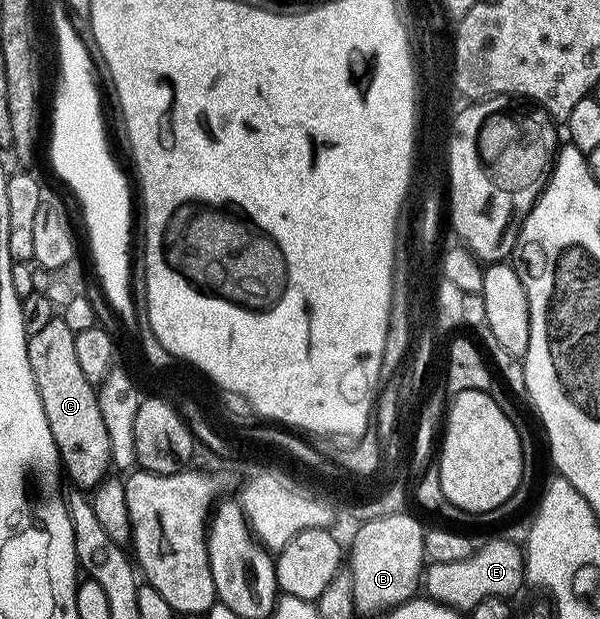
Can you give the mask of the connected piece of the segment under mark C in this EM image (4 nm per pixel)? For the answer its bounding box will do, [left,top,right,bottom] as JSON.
[29,319,114,491]

